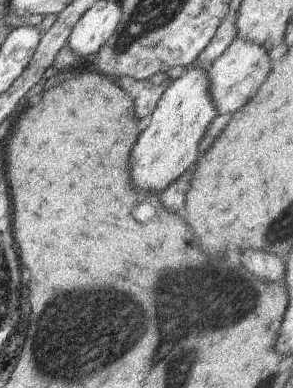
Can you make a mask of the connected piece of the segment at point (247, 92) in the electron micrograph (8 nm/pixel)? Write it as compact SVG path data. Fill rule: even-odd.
M234 38L228 49L211 63L207 69L209 94L218 115L234 115L258 93L271 70L268 54L268 50L262 46Z

